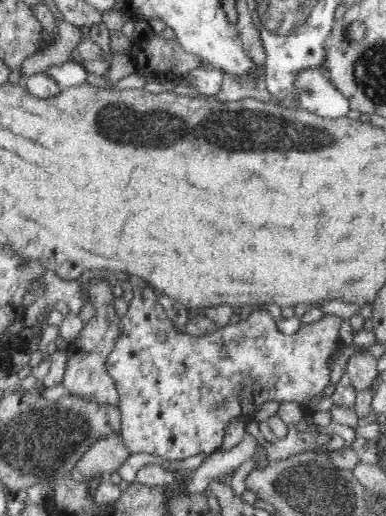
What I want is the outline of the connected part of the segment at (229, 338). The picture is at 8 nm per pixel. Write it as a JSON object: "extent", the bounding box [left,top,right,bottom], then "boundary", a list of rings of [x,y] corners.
{"extent":[105,285,342,462],"boundary":[[[152,285],[133,287],[133,298],[129,302],[130,306],[128,311],[130,314],[134,312],[134,316],[144,316],[140,320],[146,320],[144,324],[140,322],[140,326],[132,326],[130,330],[130,336],[132,338],[126,338],[128,334],[120,334],[117,338],[116,348],[113,348],[108,354],[105,367],[108,374],[114,379],[119,394],[119,410],[121,411],[121,435],[124,440],[125,446],[128,448],[130,455],[133,454],[151,454],[152,456],[158,456],[164,460],[170,460],[170,462],[176,462],[176,460],[186,460],[186,458],[192,458],[198,454],[211,455],[218,451],[222,447],[226,429],[230,426],[232,420],[239,418],[243,422],[250,423],[252,416],[257,414],[260,406],[266,402],[279,402],[288,403],[296,402],[298,404],[308,402],[313,396],[320,394],[330,384],[330,369],[328,369],[328,360],[332,351],[335,350],[338,343],[340,343],[338,330],[340,330],[340,322],[342,317],[337,315],[325,314],[320,320],[313,321],[310,324],[302,325],[296,332],[286,332],[276,328],[276,321],[268,311],[254,311],[250,310],[248,316],[238,324],[227,324],[226,328],[221,328],[219,332],[212,335],[207,334],[204,337],[195,337],[185,333],[178,327],[173,325],[173,322],[168,318],[168,315],[164,312],[164,308],[158,301],[158,296],[154,291],[155,288]]]}

